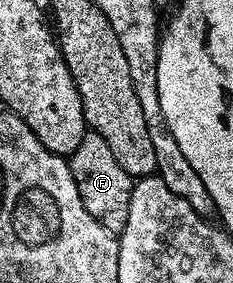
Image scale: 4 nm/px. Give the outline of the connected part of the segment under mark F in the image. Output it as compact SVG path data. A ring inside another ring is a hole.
M91 131L84 135L84 139L80 139L80 147L76 147L68 160L76 191L80 191L80 199L84 203L84 211L88 211L88 215L92 215L92 219L96 219L96 223L100 223L100 227L104 227L109 233L121 234L124 223L128 223L128 203L132 199L135 178L130 177L116 163L111 148L101 135Z

